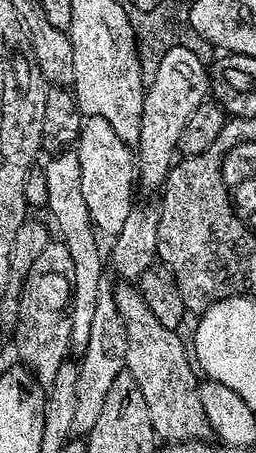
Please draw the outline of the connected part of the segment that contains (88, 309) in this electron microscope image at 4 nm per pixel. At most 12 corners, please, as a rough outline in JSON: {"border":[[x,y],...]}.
{"border":[[77,152],[44,165],[46,209],[74,264],[70,344],[86,348],[104,287]]}

